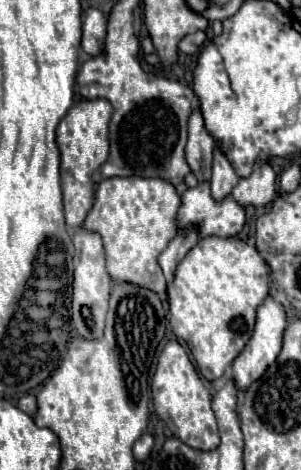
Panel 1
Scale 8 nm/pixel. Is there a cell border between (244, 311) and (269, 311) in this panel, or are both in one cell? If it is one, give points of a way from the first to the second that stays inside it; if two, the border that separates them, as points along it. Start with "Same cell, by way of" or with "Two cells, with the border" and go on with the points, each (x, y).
Two cells, with the border (229, 372), (234, 360), (242, 353), (246, 344), (250, 341), (251, 335), (254, 333), (258, 308), (266, 298), (273, 296)

